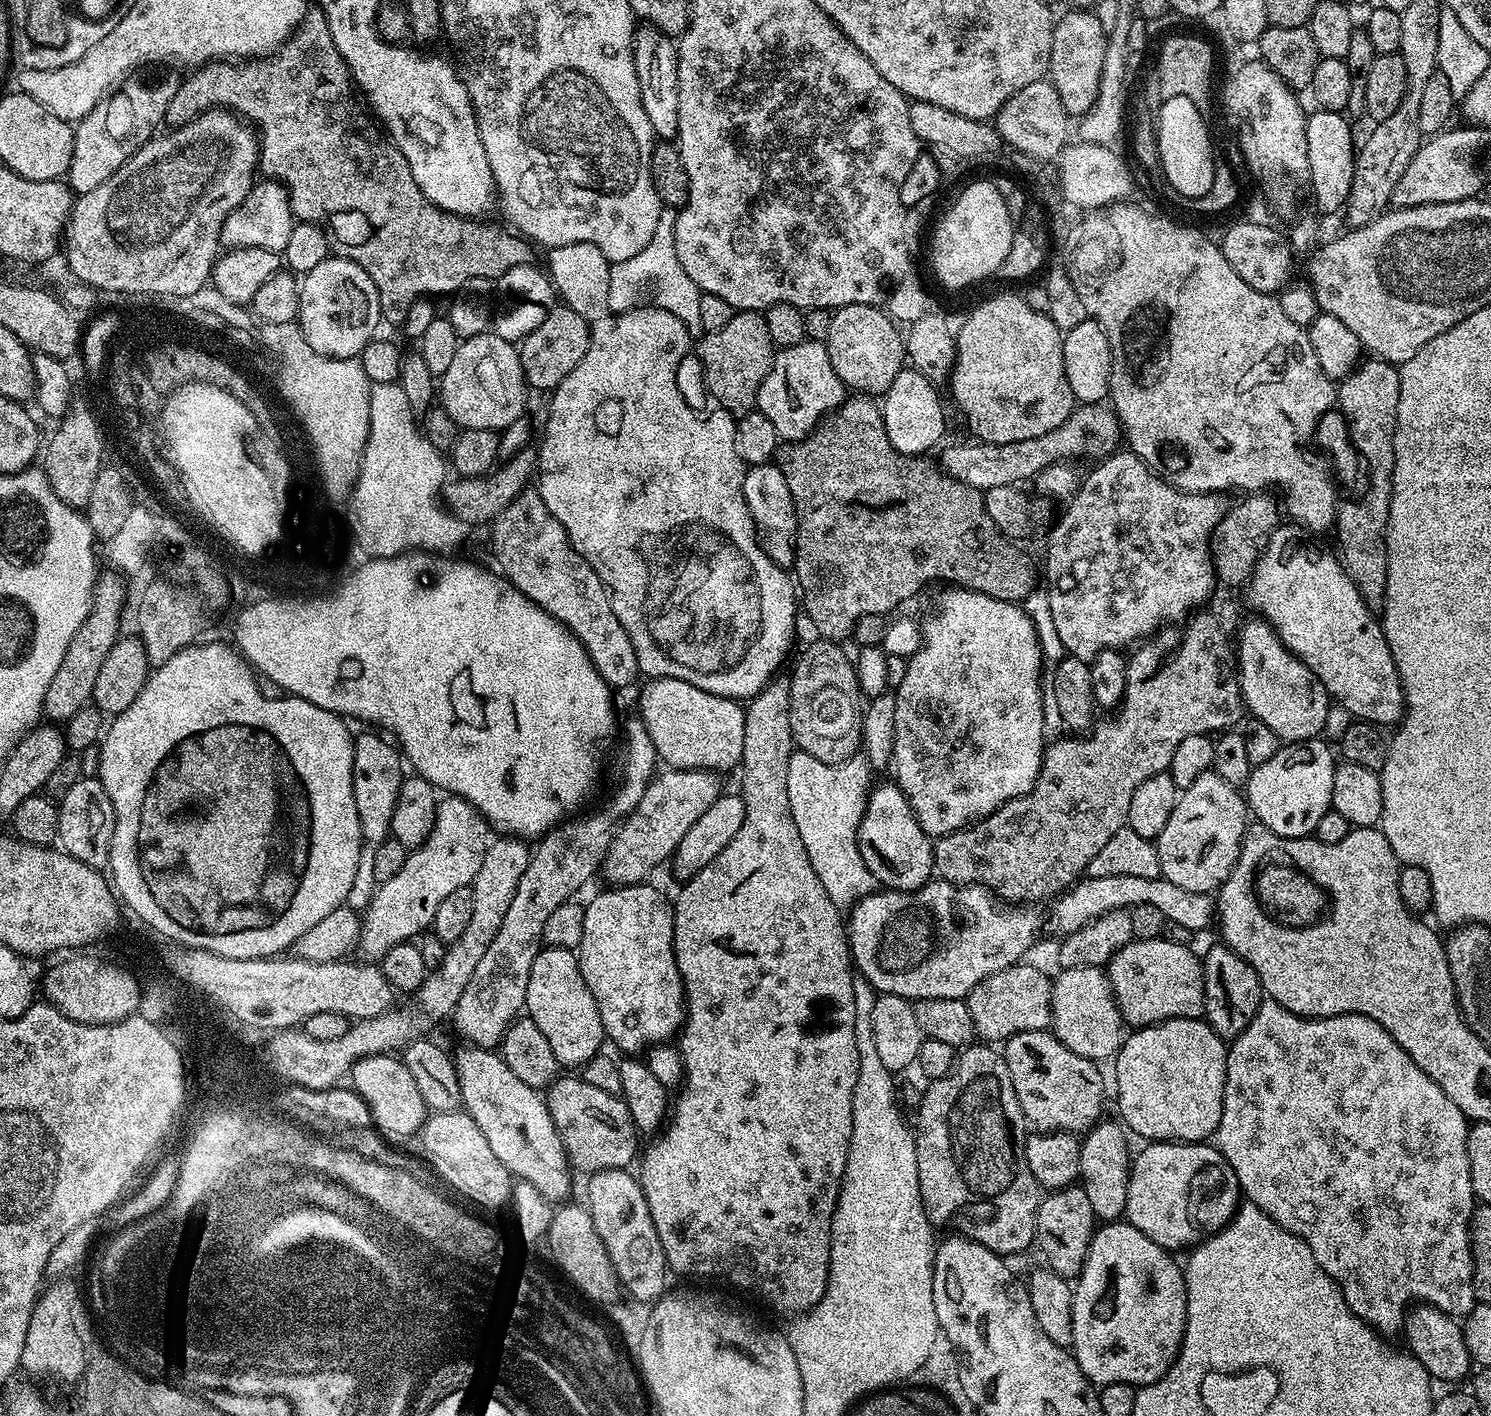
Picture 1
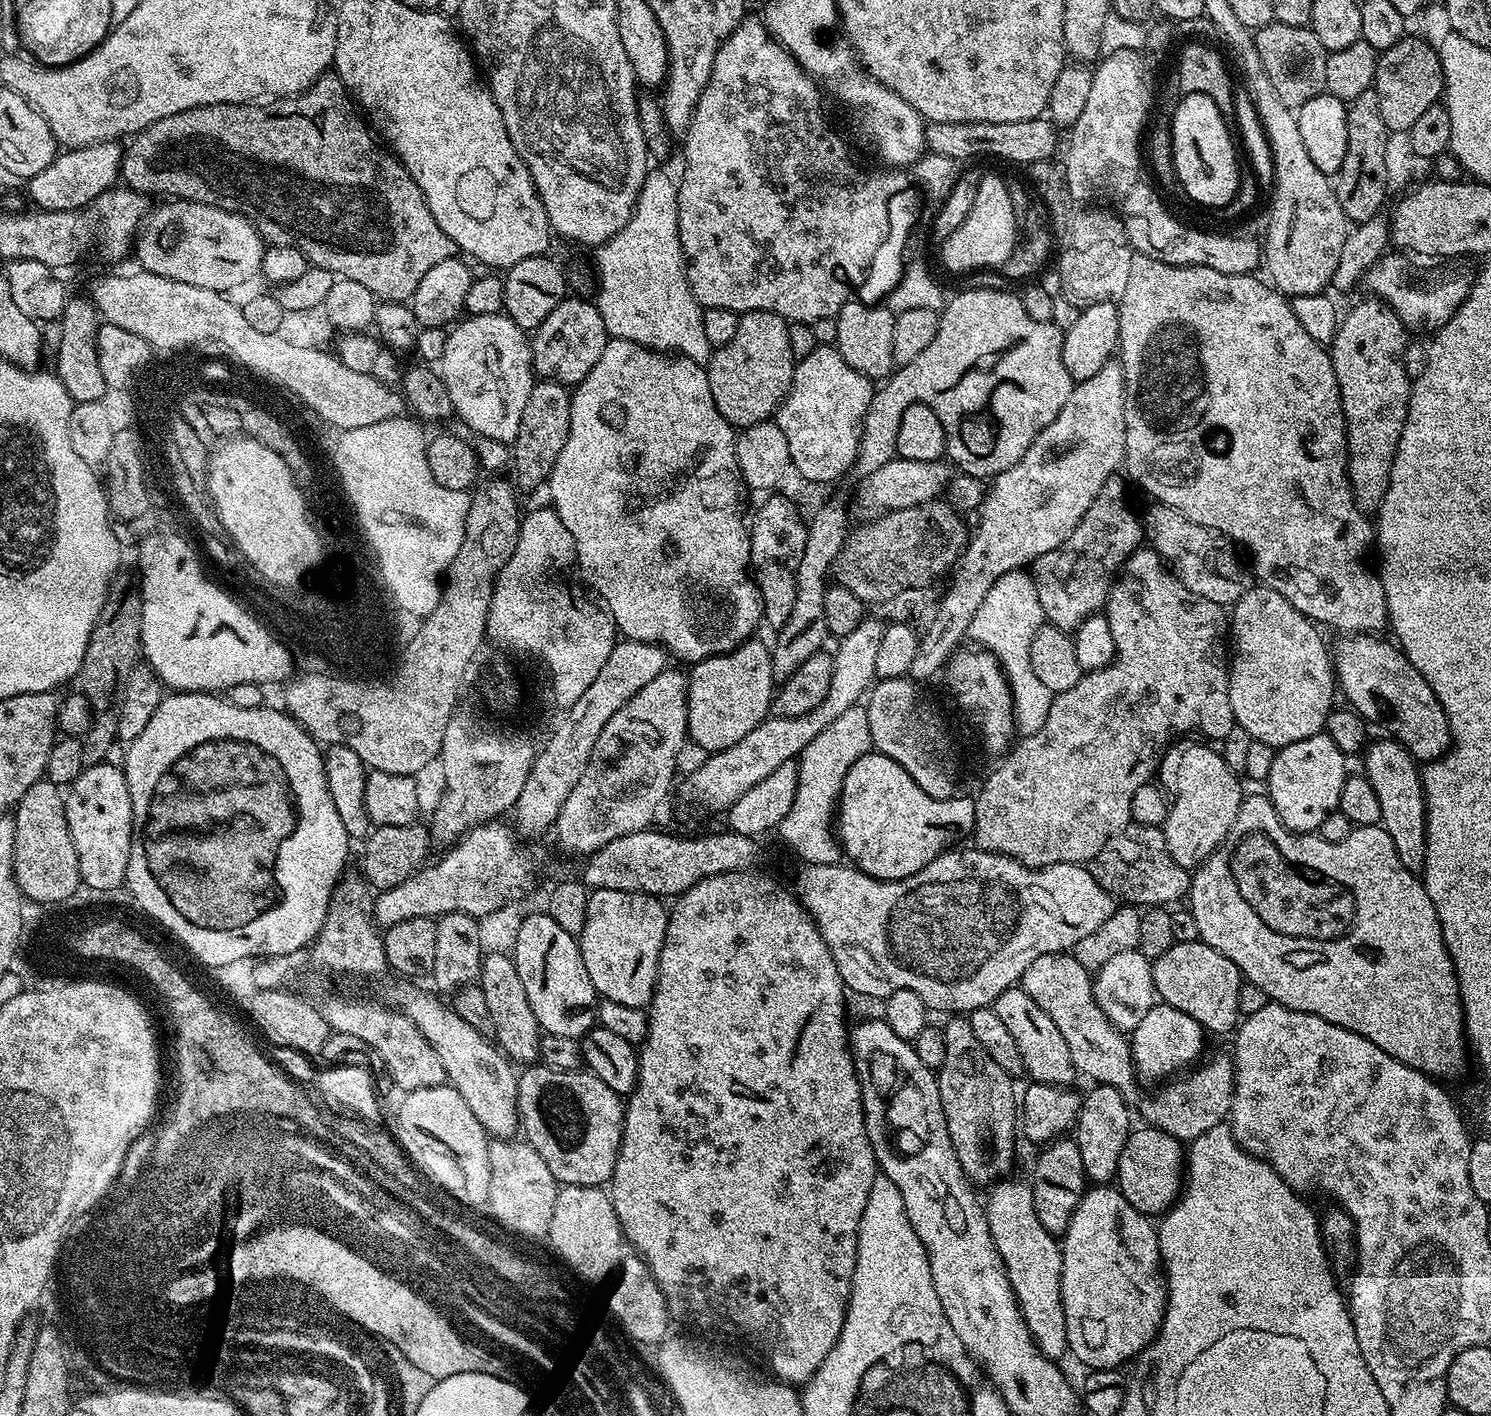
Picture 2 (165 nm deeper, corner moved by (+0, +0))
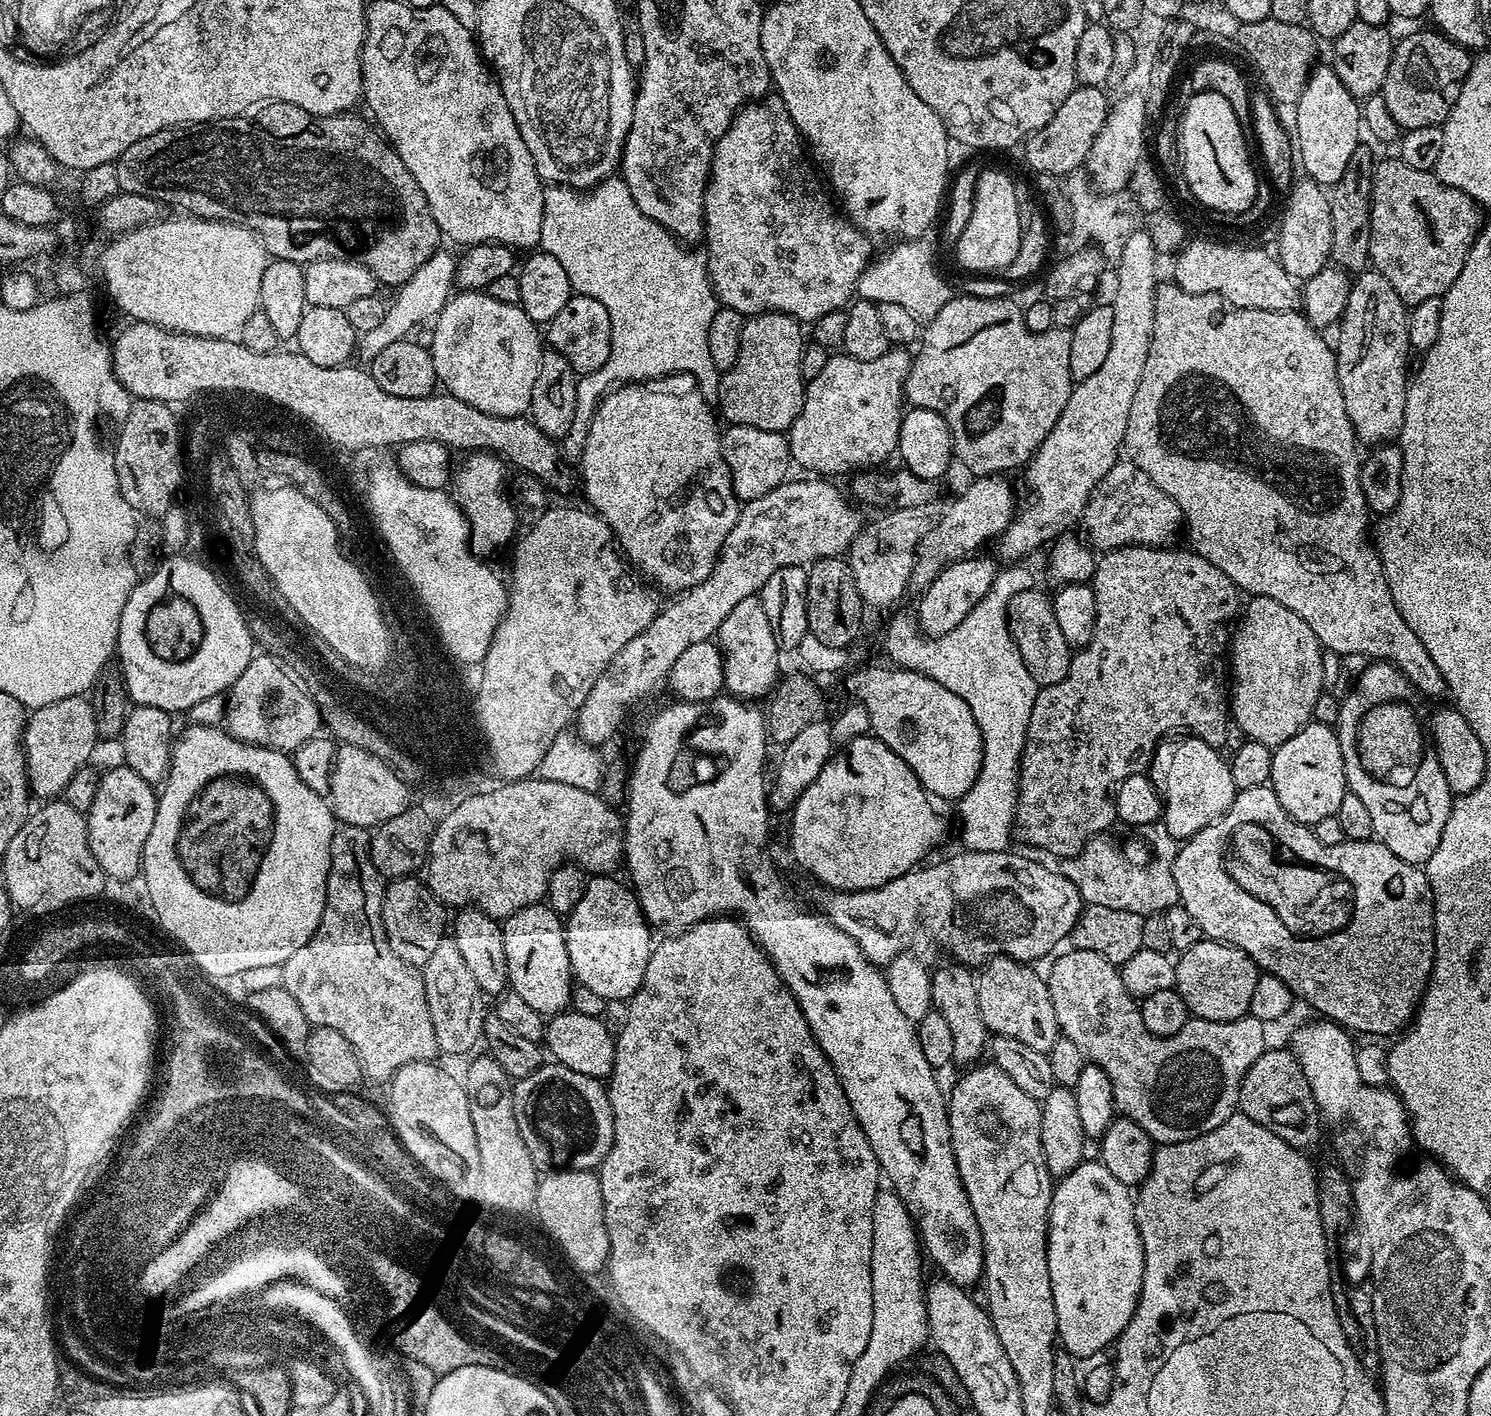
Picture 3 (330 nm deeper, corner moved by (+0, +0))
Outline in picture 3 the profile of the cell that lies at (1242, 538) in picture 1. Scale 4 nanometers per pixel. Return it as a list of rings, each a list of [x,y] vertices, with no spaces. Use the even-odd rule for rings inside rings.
[[[1127,458],[1117,459],[1116,464],[1106,470],[1106,478],[1094,486],[1078,521],[1079,527],[1084,527],[1087,543],[1101,553],[1129,546],[1163,548],[1175,541],[1172,539],[1179,534],[1180,528],[1182,532],[1184,523],[1184,511],[1178,502]]]

